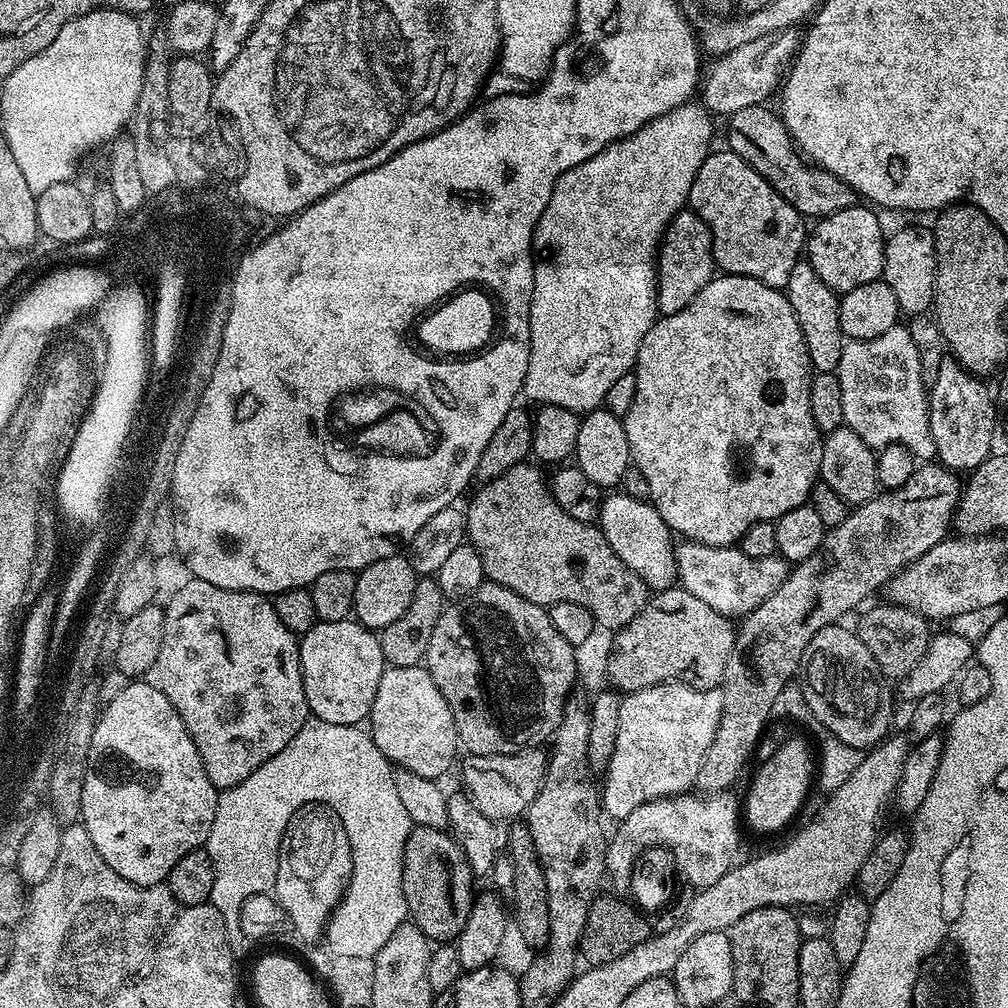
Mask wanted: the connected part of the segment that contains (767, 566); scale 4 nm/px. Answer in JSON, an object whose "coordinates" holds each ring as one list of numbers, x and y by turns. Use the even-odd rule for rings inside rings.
{"coordinates":[[681,539,675,545,676,580,694,598,702,598,706,606,729,618,743,618,754,611,782,582,790,571,789,561,779,555,770,558,750,558,739,546,719,548,706,546,697,540]]}

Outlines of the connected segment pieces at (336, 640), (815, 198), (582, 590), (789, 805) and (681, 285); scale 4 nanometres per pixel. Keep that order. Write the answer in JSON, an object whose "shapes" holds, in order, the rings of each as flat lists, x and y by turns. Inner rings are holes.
{"shapes":[[[349,618,338,622,318,622,305,636,299,637,298,643,309,713,322,722,363,725,371,717,374,694,378,694,378,682,382,682,386,667,379,635,373,629]],[[764,104,752,105,729,115,726,120,727,147,755,172,762,174,762,178,766,178,773,190,782,194,782,198,786,198,786,202,790,202,801,217,823,218,838,210,857,207,858,193,834,174,805,159,788,133,779,111,772,109,771,112,768,108]],[[521,462,510,470,503,472,498,478,481,483,479,485,480,489,476,492,476,497,469,502,468,508,466,507,466,519,468,522,466,540,467,543,478,550,478,554,482,558,485,577,491,583,500,584,504,588,514,590,514,594,518,594,535,604,551,606,558,602,578,602,578,606,586,606,586,610,592,612,593,618,595,618,597,625,601,629,612,628,611,630,619,630,626,627,647,606,650,599,648,585,645,584,642,578,638,578,638,574,634,574,634,570,630,570,630,566,626,566,626,562,622,562,622,558,618,558,618,554,614,554,610,542,606,542,603,532,600,531,596,524,578,522,574,518,570,518,570,514,566,514,566,510,562,510,562,506,558,506,558,502,552,497,549,485,546,483,546,476,543,476,535,466,537,467,532,462]],[[789,738,782,747,759,765,756,777,748,788,748,797,742,800,742,816,756,832,776,832,796,816,796,811,808,796,808,787,814,784,814,752,800,740]],[[681,210,664,232,664,238,660,241,658,255,656,257,656,307,665,316,674,314,678,310,688,307,689,302,713,280,717,271,716,259,712,253,712,235,702,222,702,218,691,210]]]}

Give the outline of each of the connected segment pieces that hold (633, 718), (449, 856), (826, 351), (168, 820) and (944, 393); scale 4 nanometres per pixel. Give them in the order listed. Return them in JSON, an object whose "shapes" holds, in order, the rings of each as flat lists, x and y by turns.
{"shapes":[[[655,684,637,692,629,692,620,701,618,710,618,742,614,742,614,754,603,773,602,808,613,816,613,821,625,820,631,812,638,810,651,800,665,800,667,796,687,793,698,778,698,766,714,742,714,734,722,718,724,693,719,687,691,688,689,684]],[[413,827,412,832,406,838,406,846,404,847,402,890,406,898,411,923,421,928,429,941,452,942,459,936,460,931,466,926,466,918,472,909,474,899,472,883,474,883,474,877,470,866,460,847,445,829]],[[804,258,797,262,794,270,790,270,786,295,790,310,794,310,794,318,798,318,813,369,816,372,836,372,842,362,842,350,846,343,840,321,840,296,826,286,822,278,818,278,818,270,814,270,814,266]],[[130,682,122,690,122,694,118,694,118,698,107,701,99,713,96,729,90,742,90,758,82,786,80,820,84,829,90,834,90,842,94,842,94,846,98,846,98,854,102,854,102,858,119,876,126,878,131,884,137,884,140,888,149,888,151,884,164,884,167,881,170,870,174,870,174,862,178,862,178,858,183,858,185,854,190,854,196,848,204,848,207,845,210,826,214,826,218,790,210,782,210,778,202,766,202,758,192,741,192,735,186,730,178,710,174,710,170,698,166,698,166,694,162,694,162,690,156,687,155,683,140,683,144,682]],[[946,358,942,366,938,366,938,378,930,385,930,399,928,401,928,425,932,441,936,447,935,459,945,468,952,469,957,474,971,473,973,468,993,455,992,439,996,436,996,408,994,396,988,393,983,379,967,372,957,360]]]}

